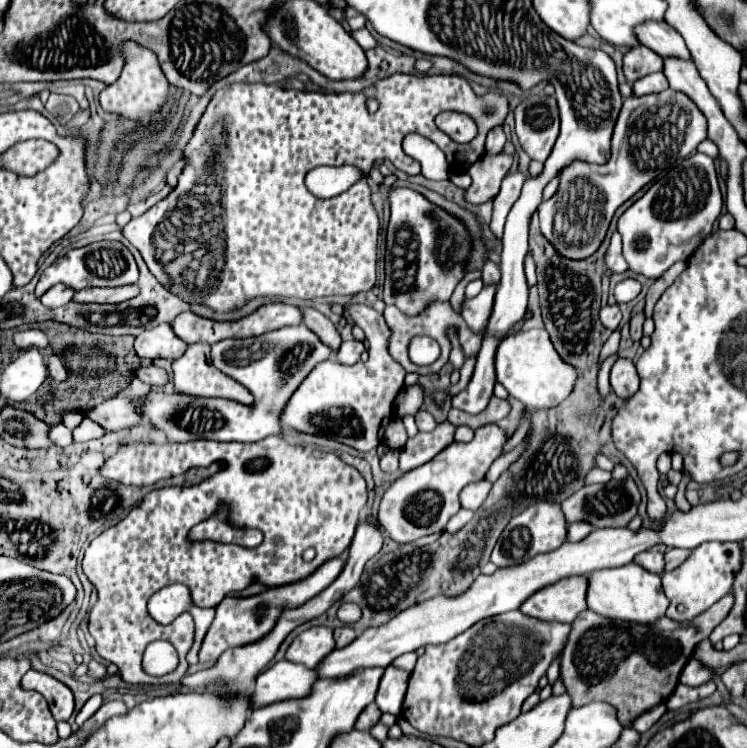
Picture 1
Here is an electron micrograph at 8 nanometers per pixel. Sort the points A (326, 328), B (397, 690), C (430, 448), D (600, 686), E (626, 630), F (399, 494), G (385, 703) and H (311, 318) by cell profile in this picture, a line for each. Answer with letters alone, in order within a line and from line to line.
A H
B G
C
D E
F

